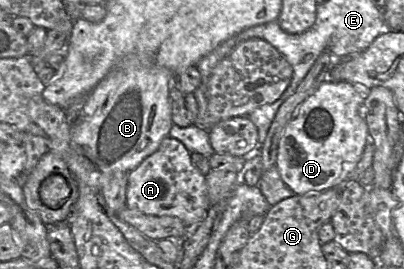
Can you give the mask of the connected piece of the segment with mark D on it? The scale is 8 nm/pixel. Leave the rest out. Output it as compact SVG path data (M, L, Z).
M327 79L298 109L278 146L275 167L295 195L308 195L338 186L361 160L369 140L363 116L366 91L347 81Z

